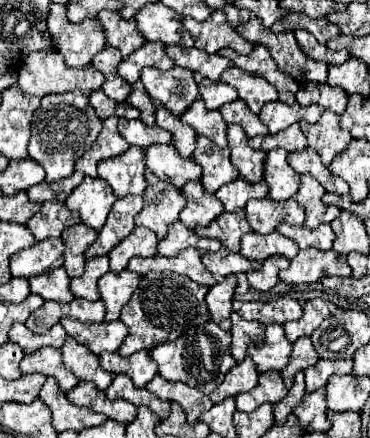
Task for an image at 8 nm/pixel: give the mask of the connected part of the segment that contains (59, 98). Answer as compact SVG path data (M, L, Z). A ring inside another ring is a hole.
M72 91L62 95L46 95L32 115L28 153L46 169L46 181L54 183L74 173L74 163L78 161L78 157L82 157L82 153L86 153L86 149L90 149L90 145L94 145L100 131L102 121L94 113L86 93Z

